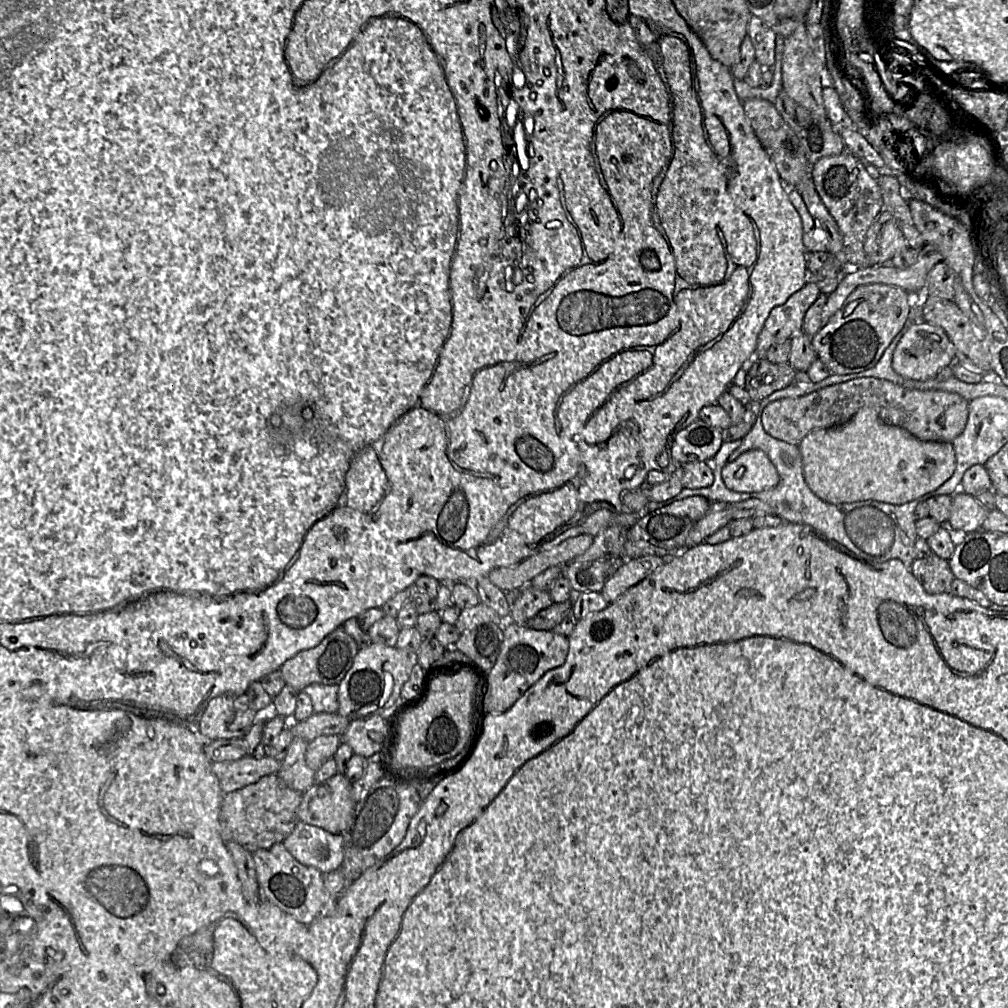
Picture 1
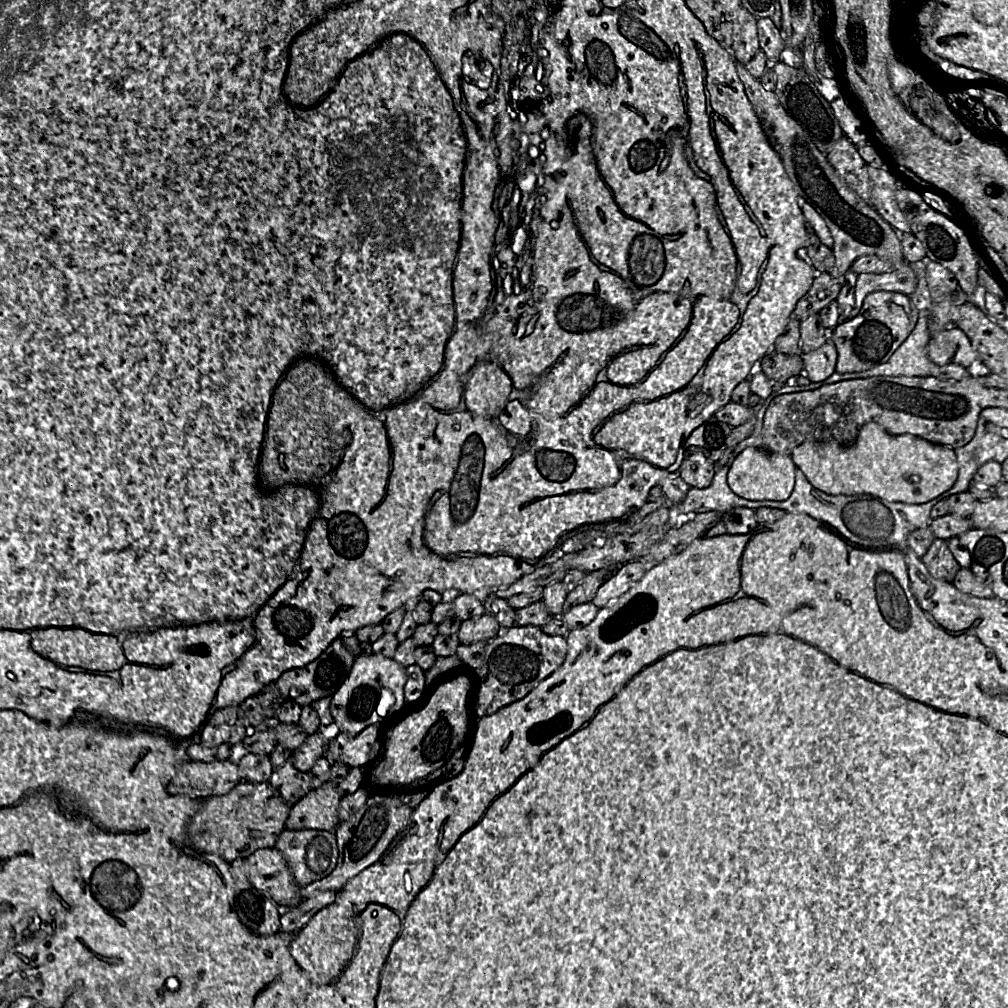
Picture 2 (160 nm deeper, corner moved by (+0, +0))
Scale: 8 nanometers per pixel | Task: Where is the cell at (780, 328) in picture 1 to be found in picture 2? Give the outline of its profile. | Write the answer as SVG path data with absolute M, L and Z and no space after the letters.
M829 272L816 273L809 291L797 302L792 318L804 321L836 300L842 285Z

